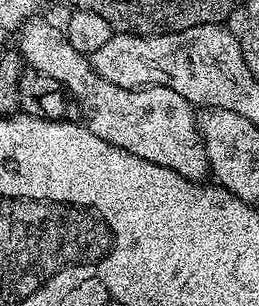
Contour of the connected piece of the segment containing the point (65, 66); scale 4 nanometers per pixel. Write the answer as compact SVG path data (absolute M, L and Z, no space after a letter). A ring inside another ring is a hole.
M34 17L19 28L21 48L19 54L32 70L55 77L59 85L69 92L84 126L95 137L103 137L135 157L143 157L155 165L163 165L185 179L201 181L210 174L207 149L201 131L197 128L194 104L188 103L170 87L120 87L111 85L93 71L90 56L79 53L67 41L60 26L52 27L42 17Z

